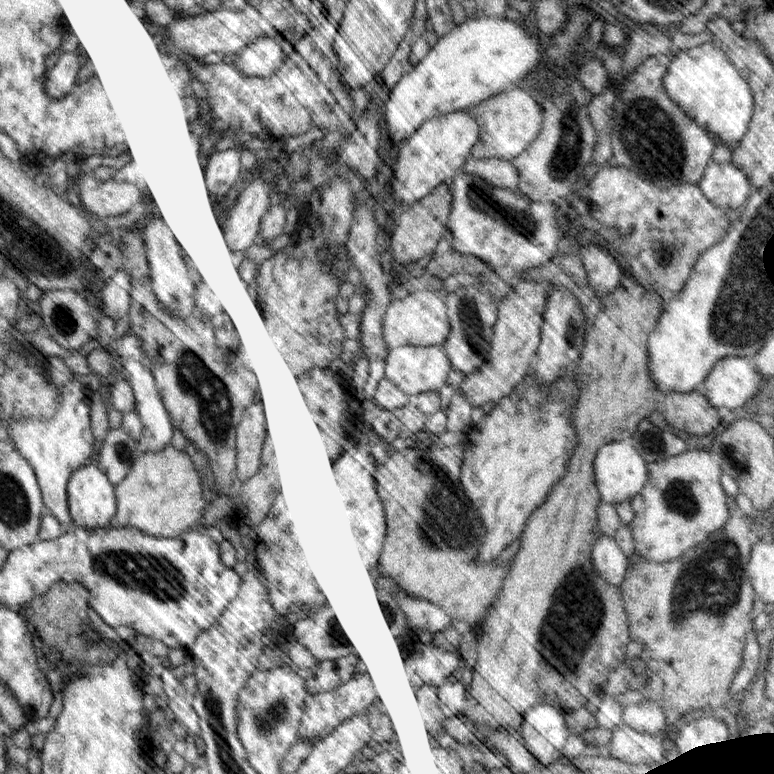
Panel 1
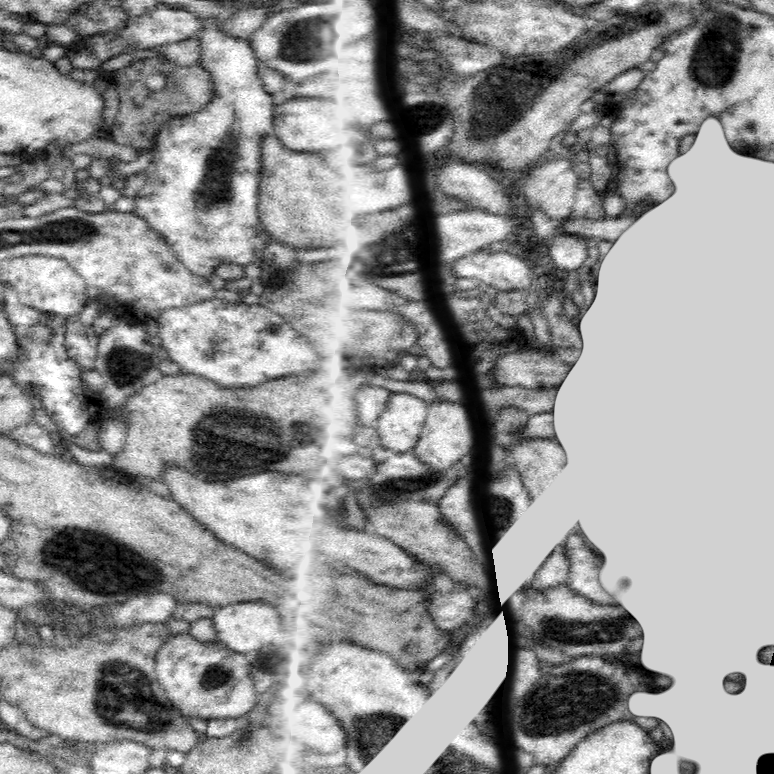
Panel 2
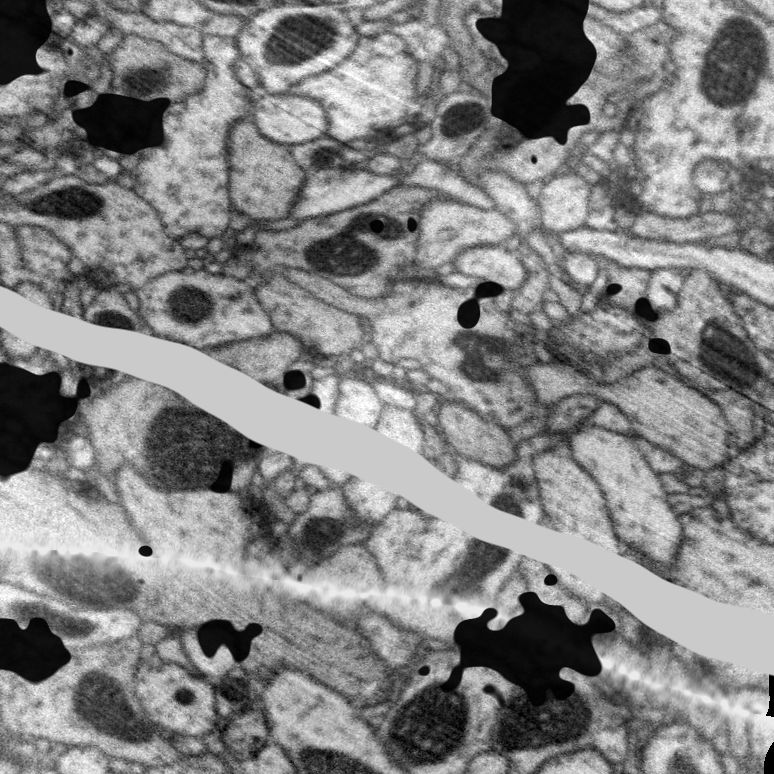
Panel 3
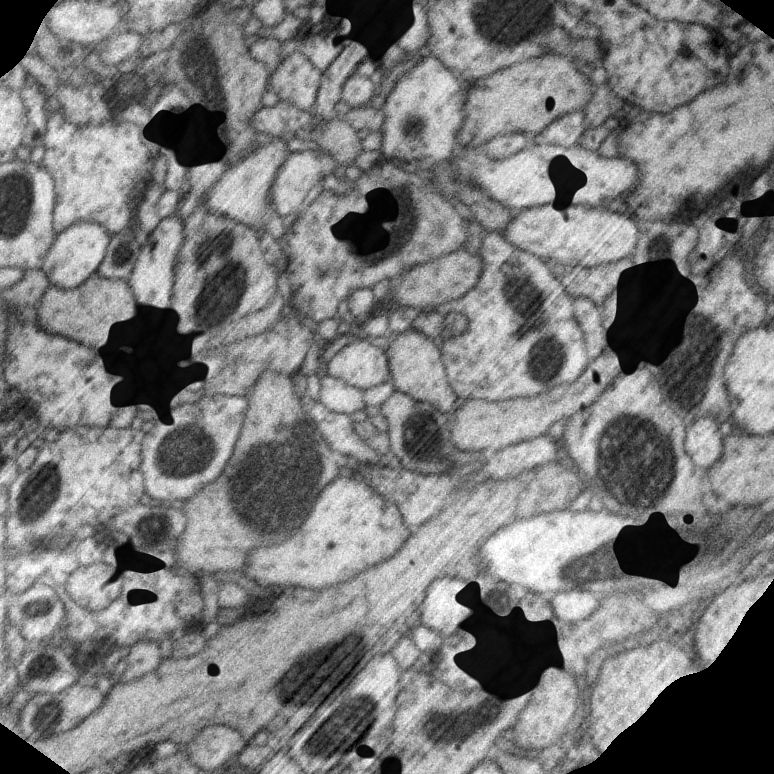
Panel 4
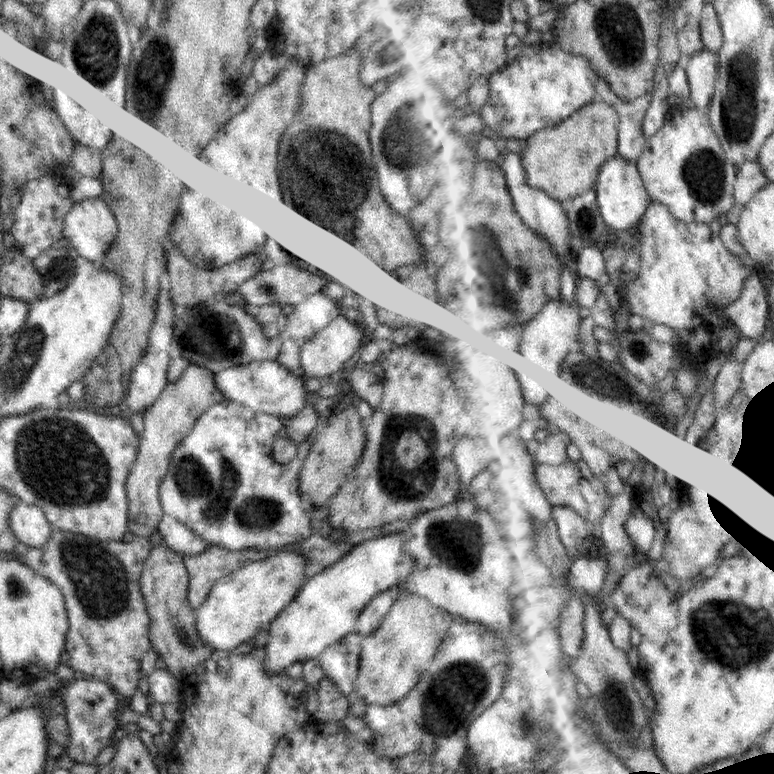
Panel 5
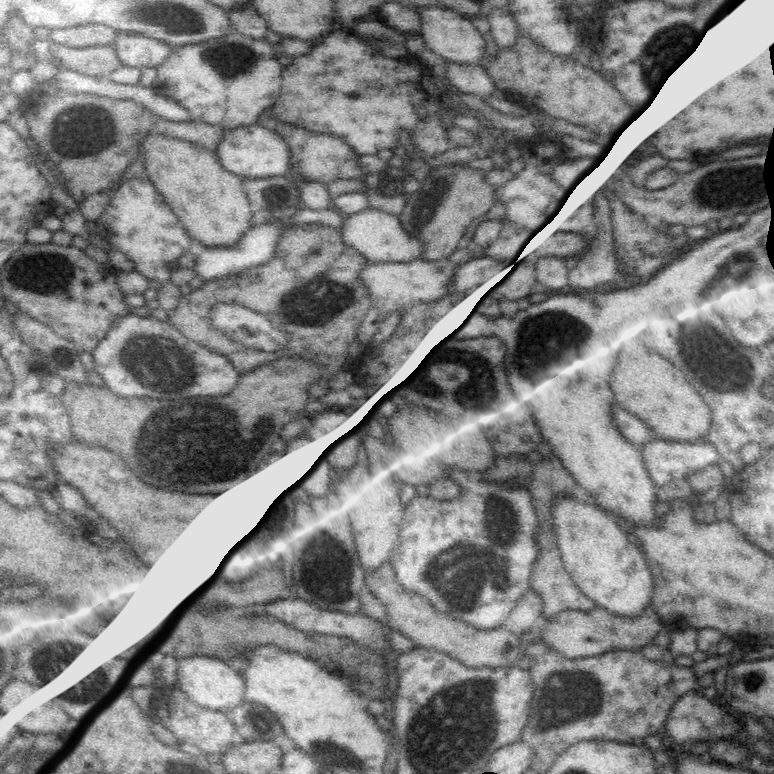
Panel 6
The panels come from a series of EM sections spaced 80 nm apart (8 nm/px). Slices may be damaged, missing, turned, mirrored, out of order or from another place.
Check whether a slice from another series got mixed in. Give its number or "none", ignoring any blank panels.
none

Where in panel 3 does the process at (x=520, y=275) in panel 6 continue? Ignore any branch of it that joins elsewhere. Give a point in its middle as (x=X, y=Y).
(x=526, y=299)

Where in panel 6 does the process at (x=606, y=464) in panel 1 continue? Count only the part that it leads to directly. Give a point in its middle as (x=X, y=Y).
(x=214, y=685)

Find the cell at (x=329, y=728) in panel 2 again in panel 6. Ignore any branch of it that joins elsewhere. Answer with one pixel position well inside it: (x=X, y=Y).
(x=298, y=765)

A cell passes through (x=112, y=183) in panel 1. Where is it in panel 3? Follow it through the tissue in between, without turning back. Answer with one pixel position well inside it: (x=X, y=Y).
(x=564, y=204)

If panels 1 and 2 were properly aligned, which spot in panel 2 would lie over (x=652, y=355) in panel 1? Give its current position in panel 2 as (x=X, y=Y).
(x=365, y=658)

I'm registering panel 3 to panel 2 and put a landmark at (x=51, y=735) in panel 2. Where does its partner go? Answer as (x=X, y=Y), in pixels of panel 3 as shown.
(x=24, y=732)

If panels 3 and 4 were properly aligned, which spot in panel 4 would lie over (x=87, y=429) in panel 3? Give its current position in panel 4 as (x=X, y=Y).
(x=209, y=571)

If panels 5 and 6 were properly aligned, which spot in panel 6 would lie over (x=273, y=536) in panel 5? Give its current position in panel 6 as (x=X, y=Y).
(x=526, y=508)

